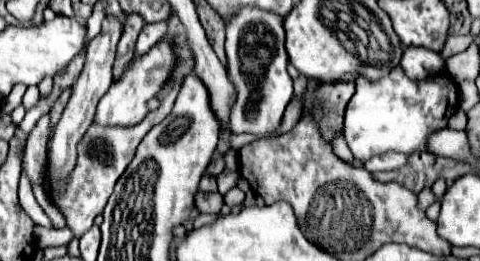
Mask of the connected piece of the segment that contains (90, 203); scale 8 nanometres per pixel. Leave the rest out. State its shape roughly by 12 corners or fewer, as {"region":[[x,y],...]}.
{"region":[[179,85],[133,127],[93,123],[65,189],[73,237],[91,229],[139,141],[171,113]]}

